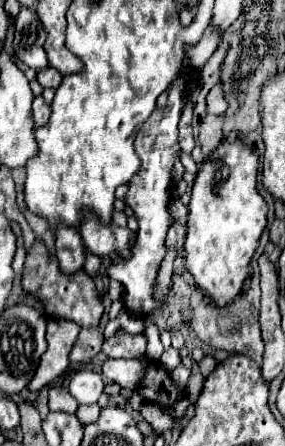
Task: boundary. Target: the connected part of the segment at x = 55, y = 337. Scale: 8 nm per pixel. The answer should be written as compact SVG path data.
M59 319L47 321L47 343L49 343L49 347L39 361L39 367L37 367L33 381L29 383L31 391L39 391L41 387L49 385L61 373L67 371L69 353L71 353L73 343L77 341L77 335L79 335L79 325L73 325L69 321L59 321Z

